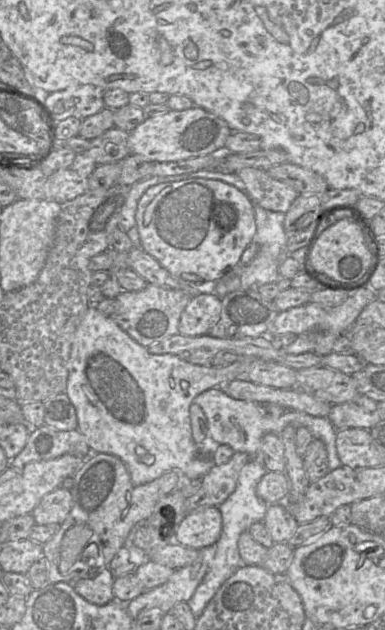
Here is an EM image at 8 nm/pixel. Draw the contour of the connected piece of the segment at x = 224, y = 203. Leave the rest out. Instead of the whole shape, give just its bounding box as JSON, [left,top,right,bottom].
[136,178,256,283]

